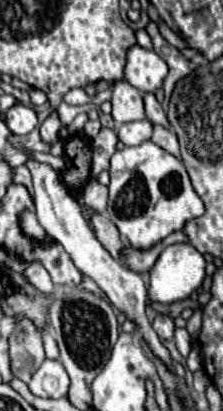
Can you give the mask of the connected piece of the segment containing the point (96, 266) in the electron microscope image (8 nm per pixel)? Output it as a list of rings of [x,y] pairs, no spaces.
[[[27,160],[25,162],[27,168],[31,170],[33,176],[33,200],[37,206],[37,220],[39,224],[45,228],[45,232],[55,238],[71,256],[73,264],[91,280],[97,282],[97,286],[107,294],[109,302],[119,308],[127,320],[131,320],[137,330],[143,334],[143,340],[149,344],[151,352],[167,366],[167,370],[173,372],[173,360],[169,350],[163,346],[161,338],[155,334],[155,330],[151,328],[151,322],[145,316],[145,306],[147,306],[147,290],[145,284],[141,280],[139,274],[133,274],[127,266],[123,266],[121,262],[117,262],[103,246],[101,242],[95,238],[93,230],[89,228],[89,222],[85,220],[83,212],[81,212],[81,204],[77,202],[77,198],[73,198],[73,194],[67,190],[67,184],[61,180],[61,174],[55,172],[49,164],[41,164],[37,160]]]

